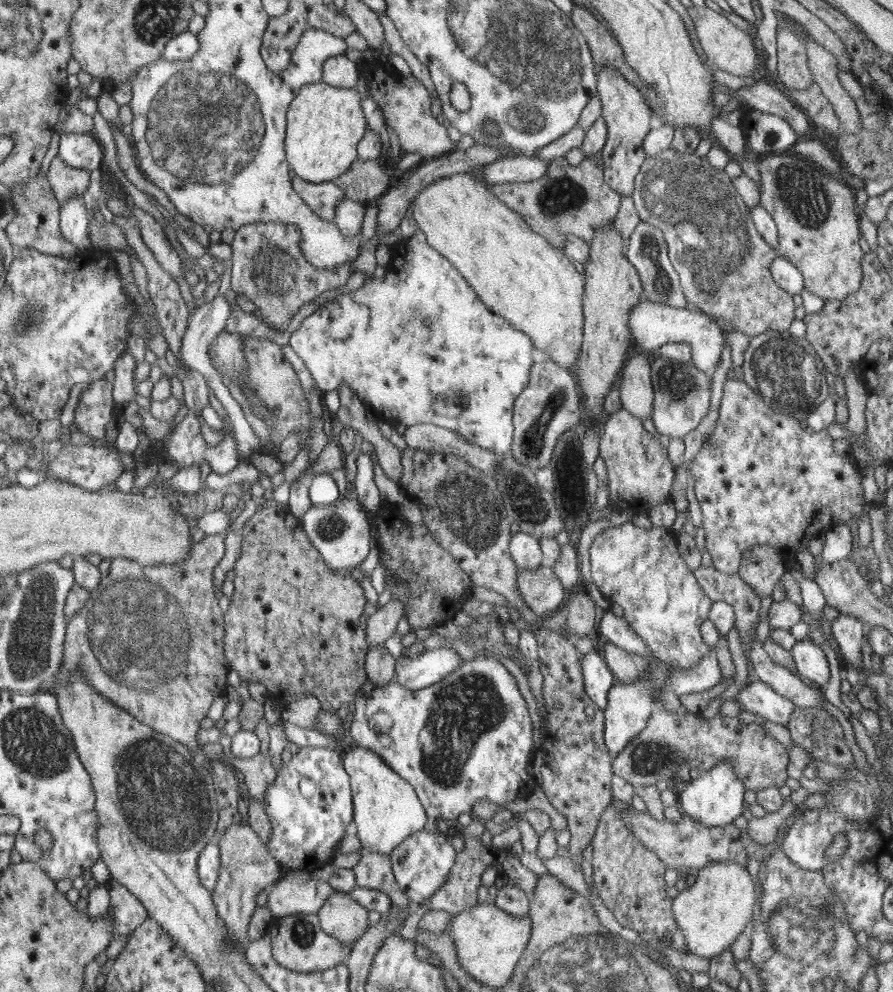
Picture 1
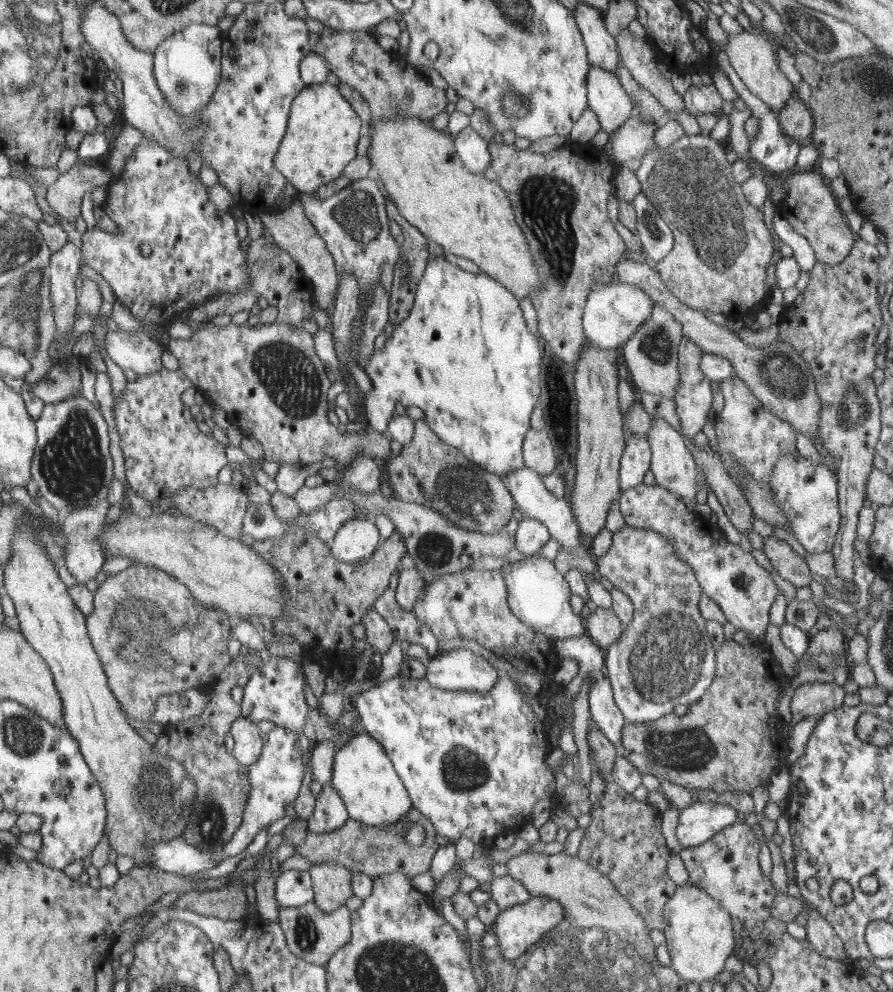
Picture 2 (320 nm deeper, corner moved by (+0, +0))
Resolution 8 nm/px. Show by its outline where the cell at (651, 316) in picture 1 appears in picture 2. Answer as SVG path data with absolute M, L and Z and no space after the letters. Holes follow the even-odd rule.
M612 281L598 283L588 296L586 310L583 312L583 332L590 343L599 348L616 348L622 346L635 332L642 322L652 316L654 302L637 286Z

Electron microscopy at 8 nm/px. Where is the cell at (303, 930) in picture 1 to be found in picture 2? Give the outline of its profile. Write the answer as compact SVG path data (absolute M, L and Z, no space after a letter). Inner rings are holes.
M314 902L303 904L299 907L279 907L279 926L285 934L287 947L300 959L313 965L326 966L333 958L336 951L342 948L350 940L350 912L346 905L336 911L325 913Z

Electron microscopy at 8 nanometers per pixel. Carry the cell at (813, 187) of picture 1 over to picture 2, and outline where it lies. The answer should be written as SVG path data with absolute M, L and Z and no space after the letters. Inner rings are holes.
M818 170L798 171L790 178L782 182L786 190L786 196L777 212L785 218L791 226L811 244L817 261L835 267L840 264L852 250L856 235L851 231L847 223L847 217L838 205L838 199L833 195L827 180L821 176Z

